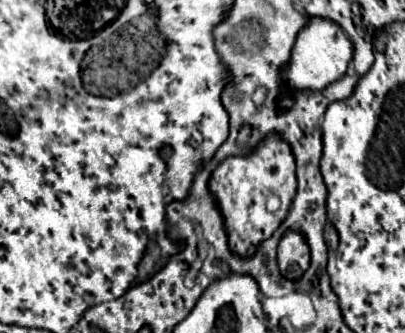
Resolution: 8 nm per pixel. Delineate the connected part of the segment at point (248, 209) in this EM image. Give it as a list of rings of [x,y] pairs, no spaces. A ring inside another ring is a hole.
[[[270,134],[258,144],[254,154],[226,158],[210,176],[210,192],[222,214],[230,250],[242,258],[254,254],[258,244],[270,238],[284,222],[296,194],[296,162],[290,146],[280,136]],[[270,196],[280,198],[280,208],[276,212],[266,210]]]

